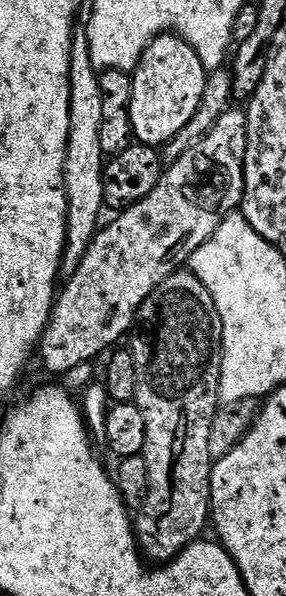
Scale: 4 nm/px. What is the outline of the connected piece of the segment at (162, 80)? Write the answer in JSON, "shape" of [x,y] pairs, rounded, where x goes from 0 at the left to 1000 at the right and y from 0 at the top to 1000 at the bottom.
{"shape":[[[612,57],[545,60],[497,91],[458,129],[455,205],[479,237],[521,245],[591,242],[608,225],[678,198],[706,158],[734,148],[734,124],[706,111],[706,97],[692,97],[678,82]]]}

